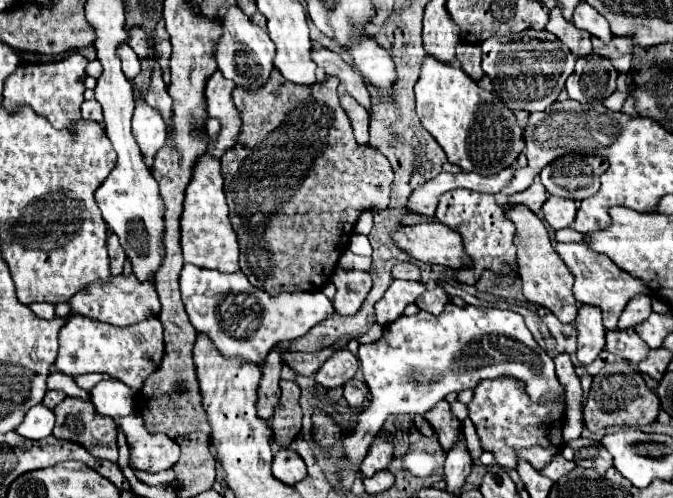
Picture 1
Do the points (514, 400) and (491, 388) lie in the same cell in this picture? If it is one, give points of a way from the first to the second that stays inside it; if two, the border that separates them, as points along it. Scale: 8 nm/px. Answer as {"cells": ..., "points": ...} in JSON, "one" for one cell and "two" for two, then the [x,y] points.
{"cells":"one","points":[[506,386]]}

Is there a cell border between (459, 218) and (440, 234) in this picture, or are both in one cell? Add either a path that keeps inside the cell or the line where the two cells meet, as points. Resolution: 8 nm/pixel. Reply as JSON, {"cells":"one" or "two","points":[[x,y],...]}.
{"cells":"two","points":[[438,221],[449,225],[462,235],[466,253],[473,259],[473,266],[471,268],[456,270]]}

